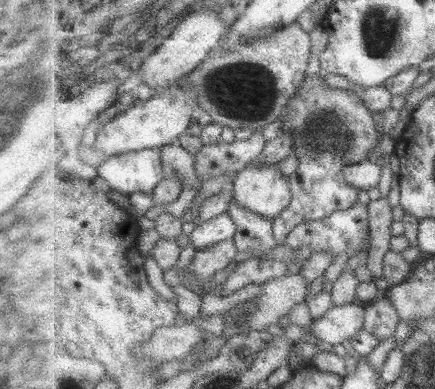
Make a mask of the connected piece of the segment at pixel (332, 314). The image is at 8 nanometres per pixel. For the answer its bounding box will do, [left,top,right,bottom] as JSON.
[312,302,367,346]

